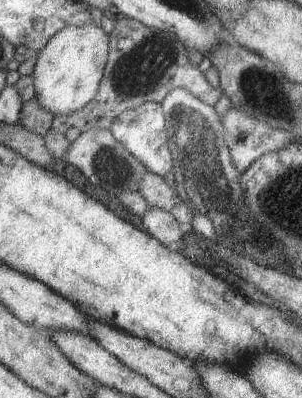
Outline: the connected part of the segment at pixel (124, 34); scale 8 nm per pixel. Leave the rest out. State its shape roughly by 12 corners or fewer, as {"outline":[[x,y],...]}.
{"outline":[[116,17],[98,93],[52,129],[110,129],[178,87],[222,97],[178,37]]}

